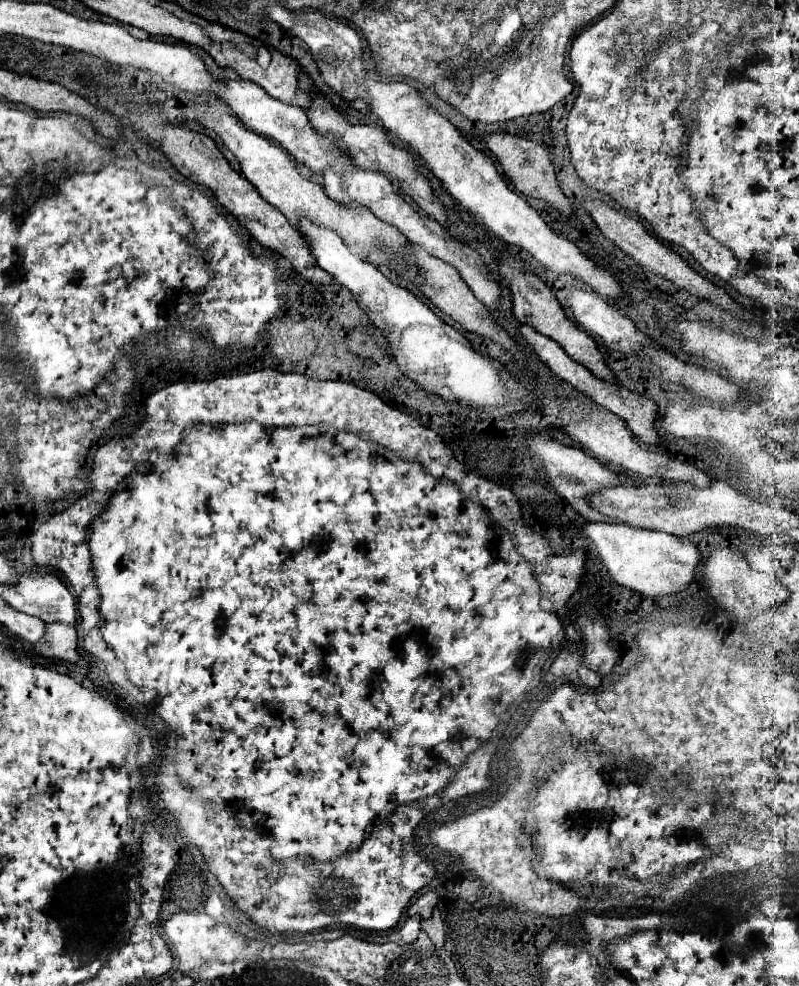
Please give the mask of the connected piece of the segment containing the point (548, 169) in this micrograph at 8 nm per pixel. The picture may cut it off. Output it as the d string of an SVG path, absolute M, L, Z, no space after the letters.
M489 133L489 135L483 137L483 141L487 143L489 151L497 157L497 161L501 163L505 175L513 181L517 191L521 191L527 197L537 197L537 199L547 201L549 205L553 205L563 215L569 215L573 211L571 203L567 201L567 197L559 189L559 183L557 183L553 165L549 161L549 155L541 145L537 145L529 139L517 137L517 135L509 135L509 133Z

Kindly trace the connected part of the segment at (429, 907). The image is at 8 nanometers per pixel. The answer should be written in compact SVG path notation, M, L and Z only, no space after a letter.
M429 891L429 893L417 897L417 899L411 903L411 907L407 909L407 913L409 913L409 915L419 915L419 917L427 919L427 917L431 917L431 911L433 911L435 903L437 903L437 893Z

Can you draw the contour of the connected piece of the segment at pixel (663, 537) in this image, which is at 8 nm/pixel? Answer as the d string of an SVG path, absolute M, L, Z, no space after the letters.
M587 523L573 533L573 539L585 539L597 549L601 563L617 585L653 597L683 591L693 581L695 567L701 559L697 547L689 541L681 541L679 537L661 531L633 529L619 523Z

